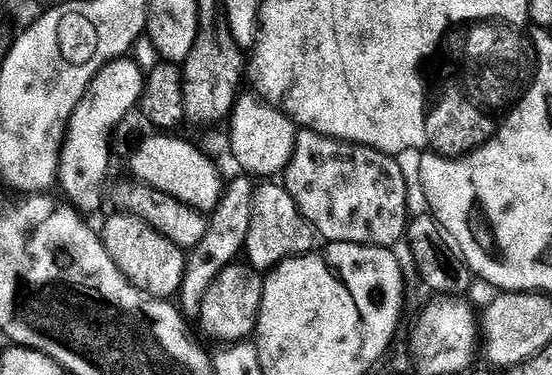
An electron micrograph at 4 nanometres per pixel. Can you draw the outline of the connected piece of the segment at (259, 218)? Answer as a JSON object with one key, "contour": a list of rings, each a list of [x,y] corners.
{"contour":[[[263,183],[256,188],[252,199],[252,218],[245,248],[245,257],[251,268],[270,271],[289,257],[302,257],[316,248],[317,234],[305,215],[293,203],[289,191],[282,184]]]}

